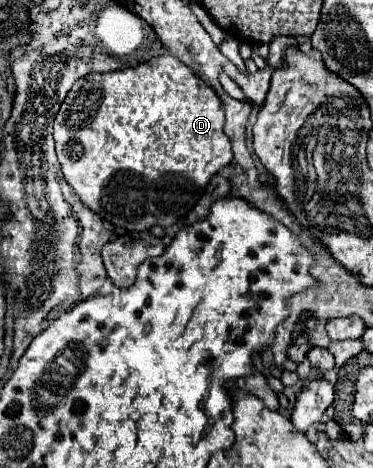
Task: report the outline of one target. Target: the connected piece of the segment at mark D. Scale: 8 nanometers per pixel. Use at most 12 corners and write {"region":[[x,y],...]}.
{"region":[[177,57],[91,73],[53,139],[127,231],[187,215],[233,161]]}

